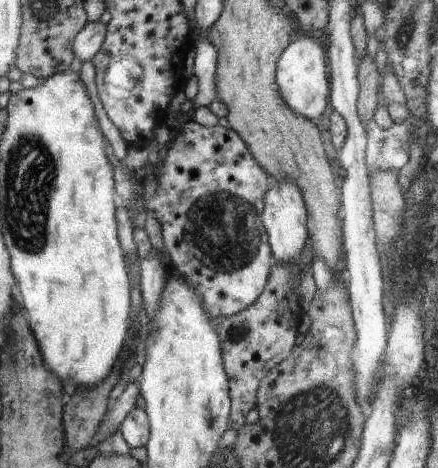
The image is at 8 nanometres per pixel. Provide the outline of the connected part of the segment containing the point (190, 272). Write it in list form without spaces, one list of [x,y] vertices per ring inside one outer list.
[[[187,119],[172,139],[163,167],[157,170],[158,188],[152,198],[145,200],[144,211],[160,222],[164,246],[177,276],[184,278],[203,298],[208,316],[228,318],[258,300],[273,267],[268,234],[261,223],[269,176],[258,166],[246,142],[232,128],[206,127]]]

